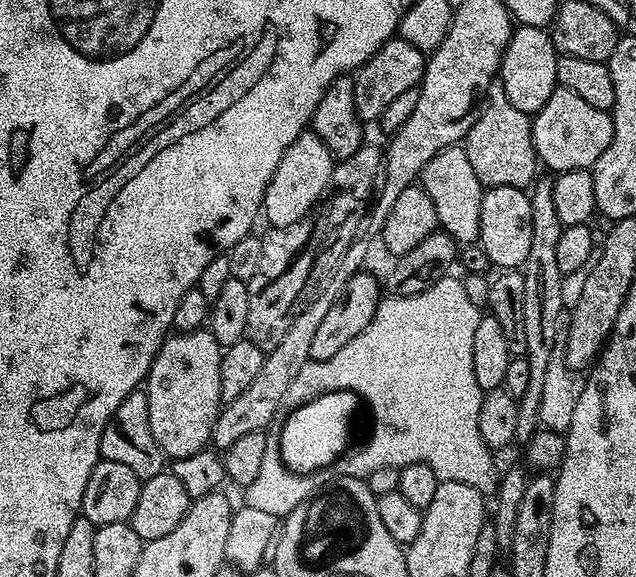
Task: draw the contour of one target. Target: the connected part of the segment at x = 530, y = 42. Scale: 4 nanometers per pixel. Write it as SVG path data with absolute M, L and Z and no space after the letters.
M516 26L509 37L509 45L499 66L498 82L503 84L505 97L521 113L534 116L553 97L557 86L557 61L559 52L551 40L550 30L541 27Z

